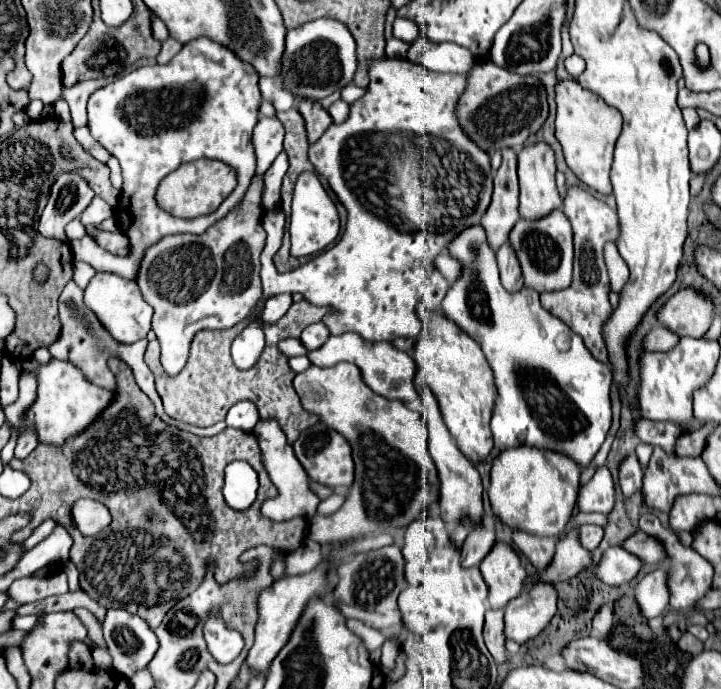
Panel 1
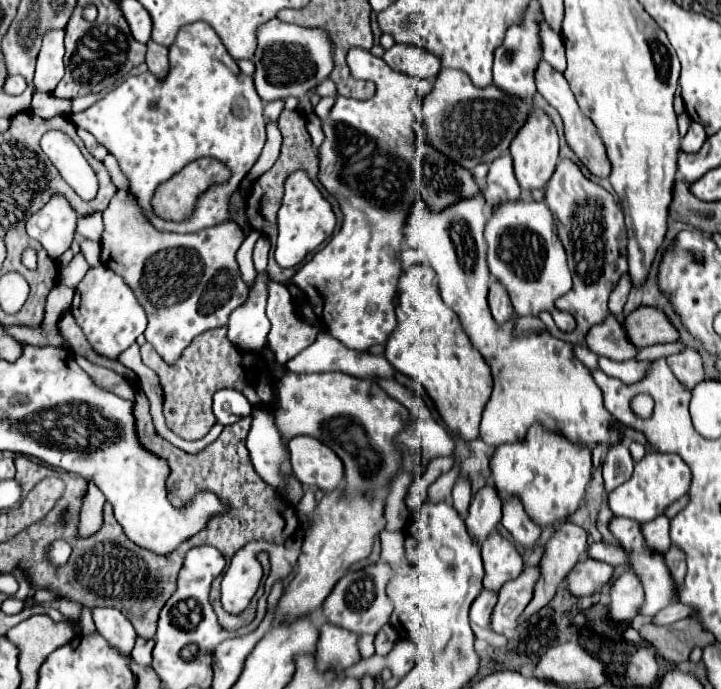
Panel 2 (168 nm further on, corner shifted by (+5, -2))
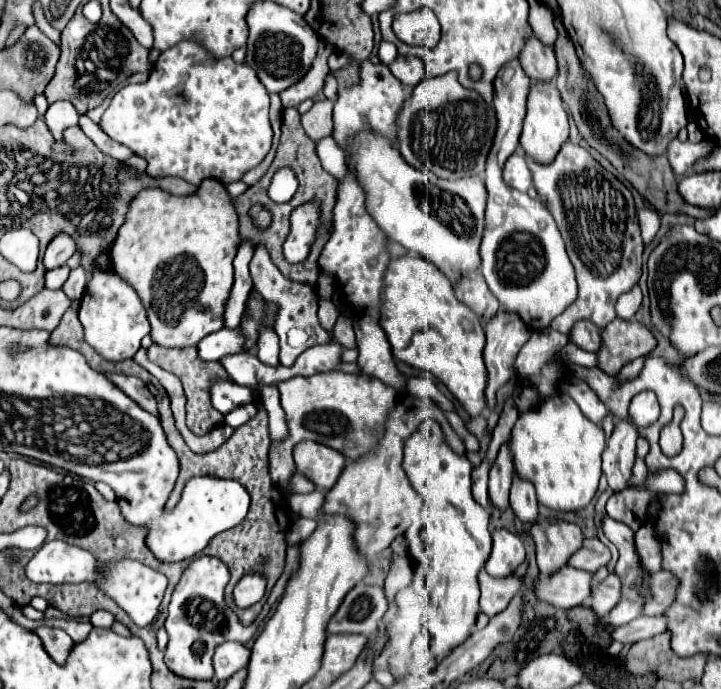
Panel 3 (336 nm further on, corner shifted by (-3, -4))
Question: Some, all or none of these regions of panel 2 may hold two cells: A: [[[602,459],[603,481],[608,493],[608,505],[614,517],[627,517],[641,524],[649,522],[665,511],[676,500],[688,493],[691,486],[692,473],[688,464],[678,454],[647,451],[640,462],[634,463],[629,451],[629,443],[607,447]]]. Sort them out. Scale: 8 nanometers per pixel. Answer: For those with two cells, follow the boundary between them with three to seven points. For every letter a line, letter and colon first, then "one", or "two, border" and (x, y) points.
A: two, border (634, 463), (628, 480), (608, 493)

